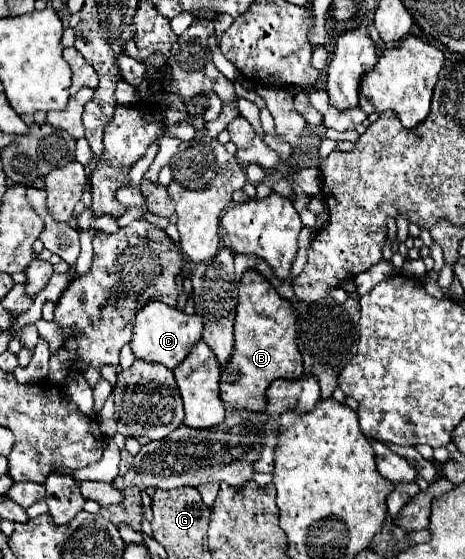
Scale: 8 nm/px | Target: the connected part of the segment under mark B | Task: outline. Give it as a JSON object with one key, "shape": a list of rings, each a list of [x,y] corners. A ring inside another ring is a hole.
{"shape":[[[248,270],[240,284],[238,284],[238,306],[234,318],[234,352],[228,360],[228,366],[220,370],[220,398],[224,404],[232,406],[234,410],[246,412],[262,412],[266,408],[264,392],[266,388],[278,380],[300,380],[302,376],[302,356],[296,346],[296,312],[292,304],[278,296],[278,292],[264,280],[262,274],[256,270]]]}

